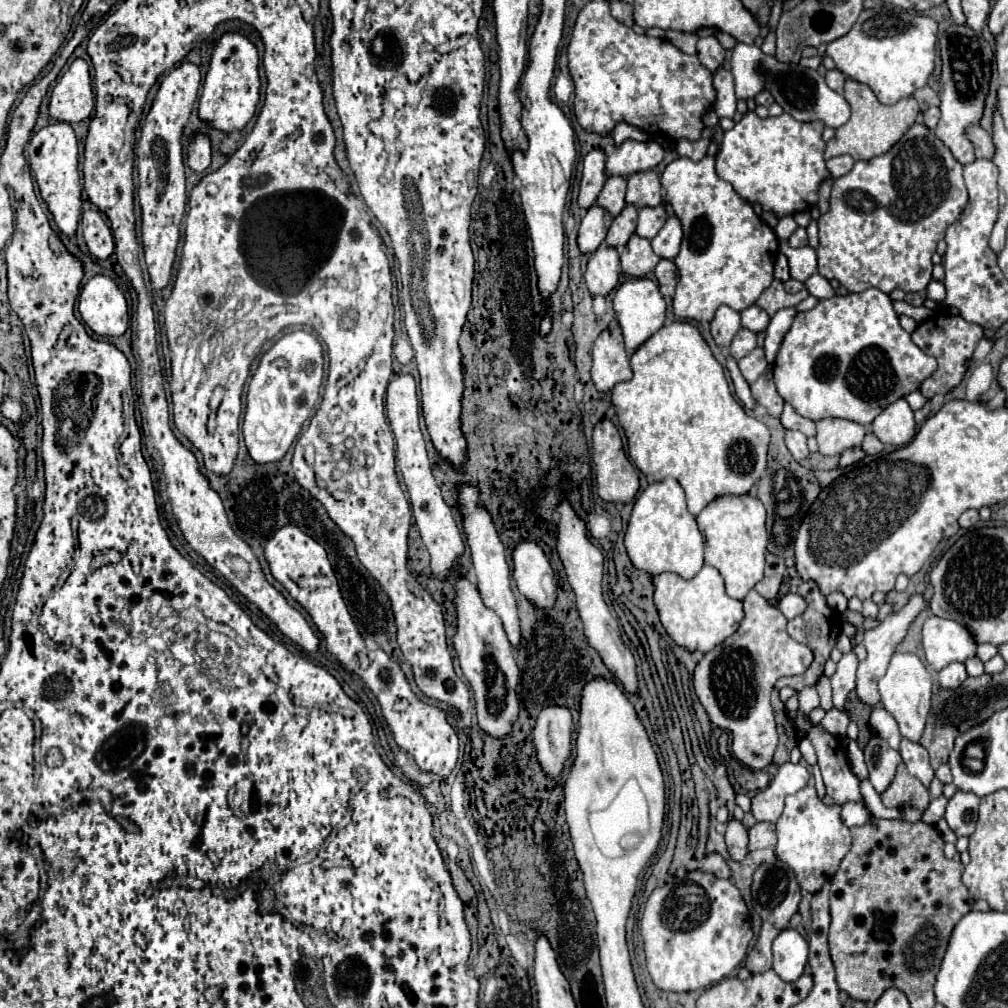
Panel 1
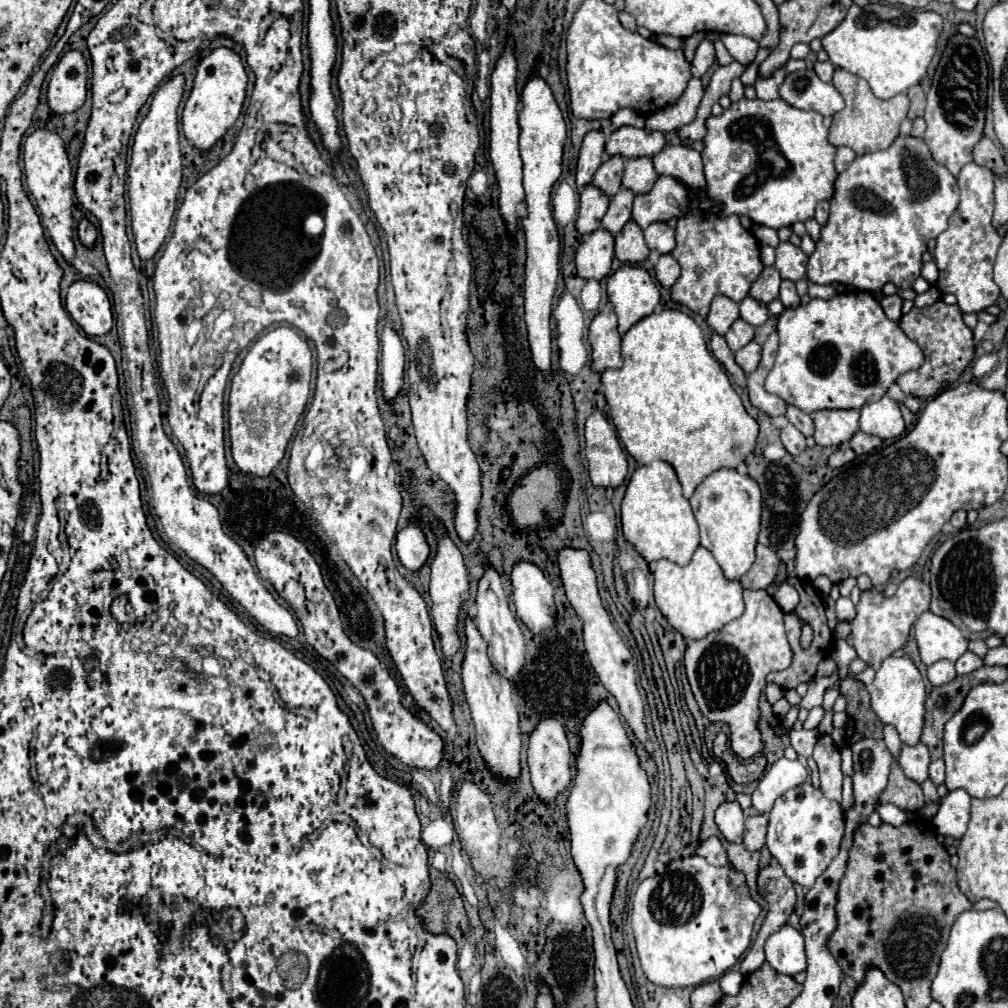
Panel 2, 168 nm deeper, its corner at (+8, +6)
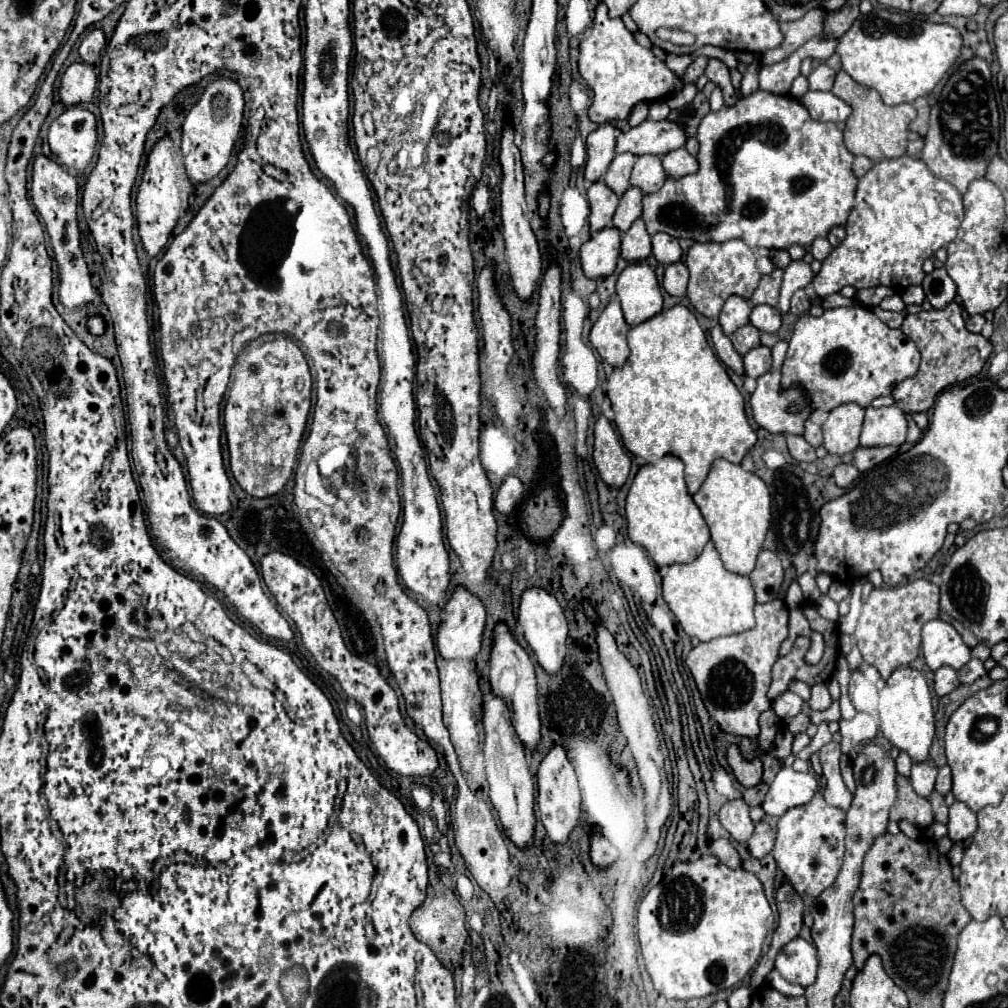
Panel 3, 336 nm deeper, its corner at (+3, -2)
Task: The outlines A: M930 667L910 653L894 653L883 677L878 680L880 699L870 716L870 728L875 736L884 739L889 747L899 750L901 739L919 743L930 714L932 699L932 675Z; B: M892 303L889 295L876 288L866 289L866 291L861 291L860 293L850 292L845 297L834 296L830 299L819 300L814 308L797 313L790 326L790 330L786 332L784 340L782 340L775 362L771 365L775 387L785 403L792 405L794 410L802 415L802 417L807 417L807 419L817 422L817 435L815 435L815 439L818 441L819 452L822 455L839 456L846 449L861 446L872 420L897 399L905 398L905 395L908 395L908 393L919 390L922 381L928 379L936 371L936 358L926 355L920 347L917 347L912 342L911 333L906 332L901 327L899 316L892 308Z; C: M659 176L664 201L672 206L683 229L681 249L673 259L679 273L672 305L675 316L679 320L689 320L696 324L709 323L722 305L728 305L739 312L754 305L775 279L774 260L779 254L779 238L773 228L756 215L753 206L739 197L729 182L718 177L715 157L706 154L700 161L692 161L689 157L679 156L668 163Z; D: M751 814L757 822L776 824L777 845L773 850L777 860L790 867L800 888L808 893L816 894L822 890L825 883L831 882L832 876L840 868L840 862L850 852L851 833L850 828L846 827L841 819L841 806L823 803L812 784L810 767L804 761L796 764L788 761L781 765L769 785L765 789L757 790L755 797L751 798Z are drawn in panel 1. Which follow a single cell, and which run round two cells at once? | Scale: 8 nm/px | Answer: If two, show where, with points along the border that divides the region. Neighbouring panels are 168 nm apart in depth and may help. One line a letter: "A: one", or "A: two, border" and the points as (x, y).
A: two, border (879, 705), (896, 721), (902, 737)
B: two, border (816, 421), (826, 417), (848, 418), (863, 424), (867, 428)
C: one
D: two, border (811, 783), (789, 794), (784, 799), (783, 808), (776, 823)

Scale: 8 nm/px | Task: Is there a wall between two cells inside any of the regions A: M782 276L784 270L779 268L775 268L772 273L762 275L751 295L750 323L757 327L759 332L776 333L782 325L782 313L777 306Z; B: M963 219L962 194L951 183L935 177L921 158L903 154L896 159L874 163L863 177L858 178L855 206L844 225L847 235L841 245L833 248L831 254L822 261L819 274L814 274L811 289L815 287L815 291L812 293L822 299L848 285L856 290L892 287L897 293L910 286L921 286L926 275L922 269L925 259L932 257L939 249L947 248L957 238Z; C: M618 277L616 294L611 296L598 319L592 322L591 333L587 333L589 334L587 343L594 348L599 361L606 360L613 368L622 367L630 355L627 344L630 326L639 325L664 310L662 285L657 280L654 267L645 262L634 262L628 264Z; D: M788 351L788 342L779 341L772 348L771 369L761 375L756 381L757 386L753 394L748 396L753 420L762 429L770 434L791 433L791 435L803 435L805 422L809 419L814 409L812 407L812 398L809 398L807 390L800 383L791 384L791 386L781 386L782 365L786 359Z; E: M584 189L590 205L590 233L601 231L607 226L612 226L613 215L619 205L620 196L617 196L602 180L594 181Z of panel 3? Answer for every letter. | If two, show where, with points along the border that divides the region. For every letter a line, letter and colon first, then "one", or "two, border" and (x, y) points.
A: two, border (752, 306), (765, 303), (777, 307)
B: one
C: two, border (615, 294), (620, 304), (622, 315), (630, 325)
D: one
E: one

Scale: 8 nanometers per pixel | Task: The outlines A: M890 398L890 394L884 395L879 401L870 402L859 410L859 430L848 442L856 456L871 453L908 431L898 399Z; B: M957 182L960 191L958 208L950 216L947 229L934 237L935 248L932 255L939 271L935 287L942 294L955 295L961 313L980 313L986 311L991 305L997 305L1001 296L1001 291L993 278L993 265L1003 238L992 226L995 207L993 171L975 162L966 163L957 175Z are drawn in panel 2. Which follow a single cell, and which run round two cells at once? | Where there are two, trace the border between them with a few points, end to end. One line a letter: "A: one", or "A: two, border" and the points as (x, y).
A: two, border (858, 430), (879, 436), (885, 441)
B: one

